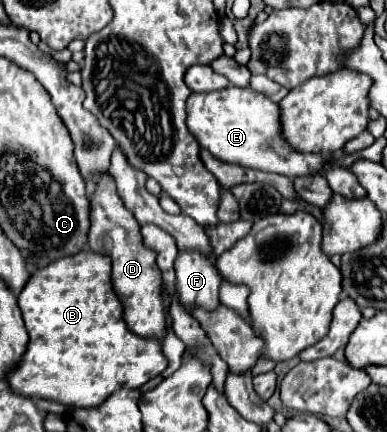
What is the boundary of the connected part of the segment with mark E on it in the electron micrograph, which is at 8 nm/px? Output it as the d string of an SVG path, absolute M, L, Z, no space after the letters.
M230 85L230 89L216 93L192 93L186 111L188 129L196 135L200 147L208 149L224 163L236 163L258 171L272 171L290 179L324 175L330 163L330 157L320 153L300 153L290 147L280 129L280 105L262 93L252 91L250 87L240 89Z

